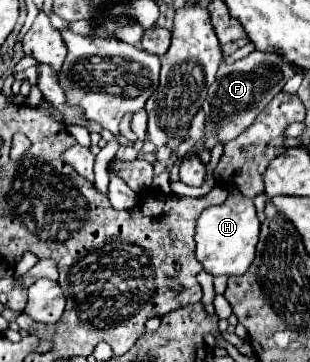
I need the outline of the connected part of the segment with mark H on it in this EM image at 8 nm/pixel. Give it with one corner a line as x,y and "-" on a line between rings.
234,188
229,189
229,195
231,196
228,196
223,204
205,208
195,224
195,256
203,264
203,268
213,276
245,274
255,258
255,246
259,240
261,224
255,214
253,200
241,198
241,192

